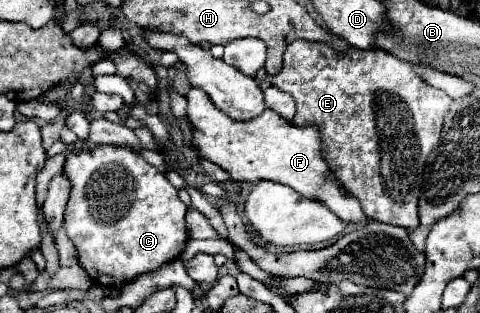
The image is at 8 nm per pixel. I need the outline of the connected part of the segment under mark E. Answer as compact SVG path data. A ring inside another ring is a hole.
M293 40L283 54L281 72L271 76L271 86L293 96L293 124L321 128L323 160L329 162L329 166L333 168L337 178L349 188L349 192L357 200L361 200L361 208L369 220L387 222L409 230L419 228L417 202L423 182L425 160L439 142L443 118L447 114L451 98L443 90L429 86L417 72L413 72L411 64L383 50L361 50L351 46L347 54L351 56L335 52L331 44Z

